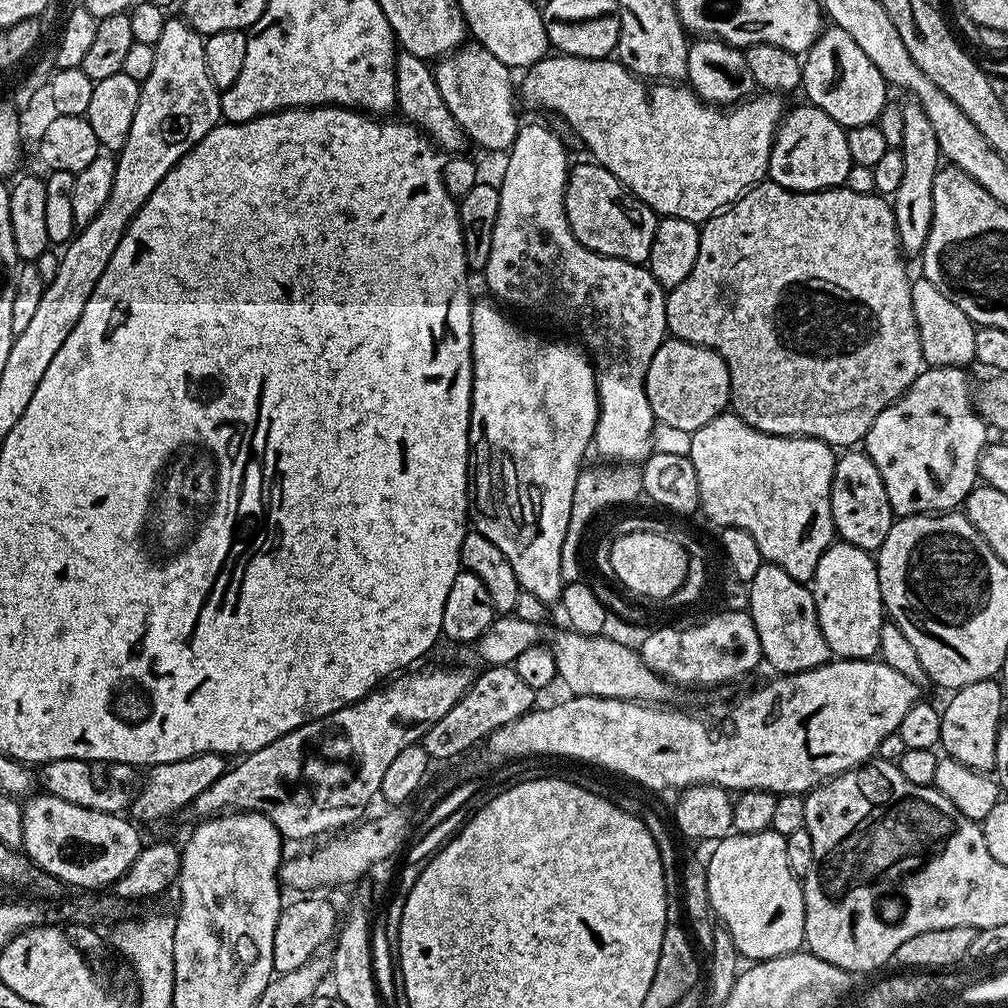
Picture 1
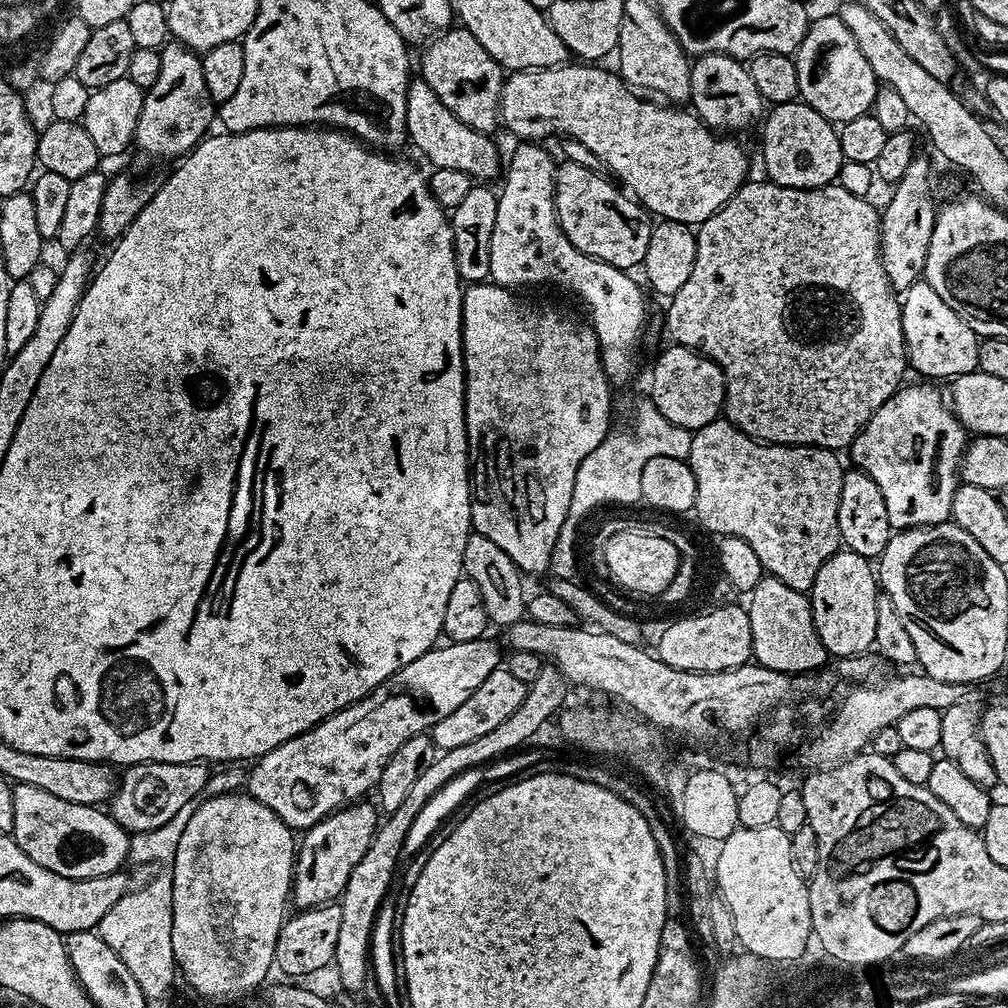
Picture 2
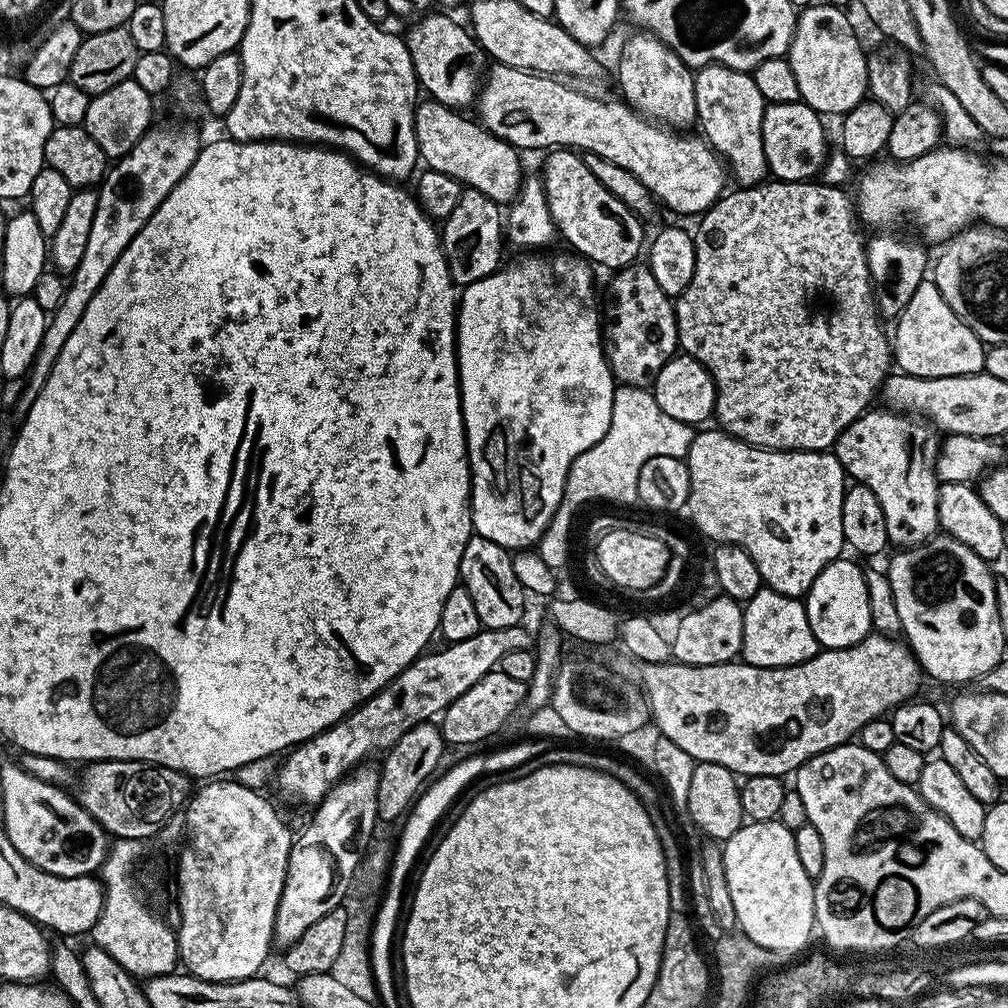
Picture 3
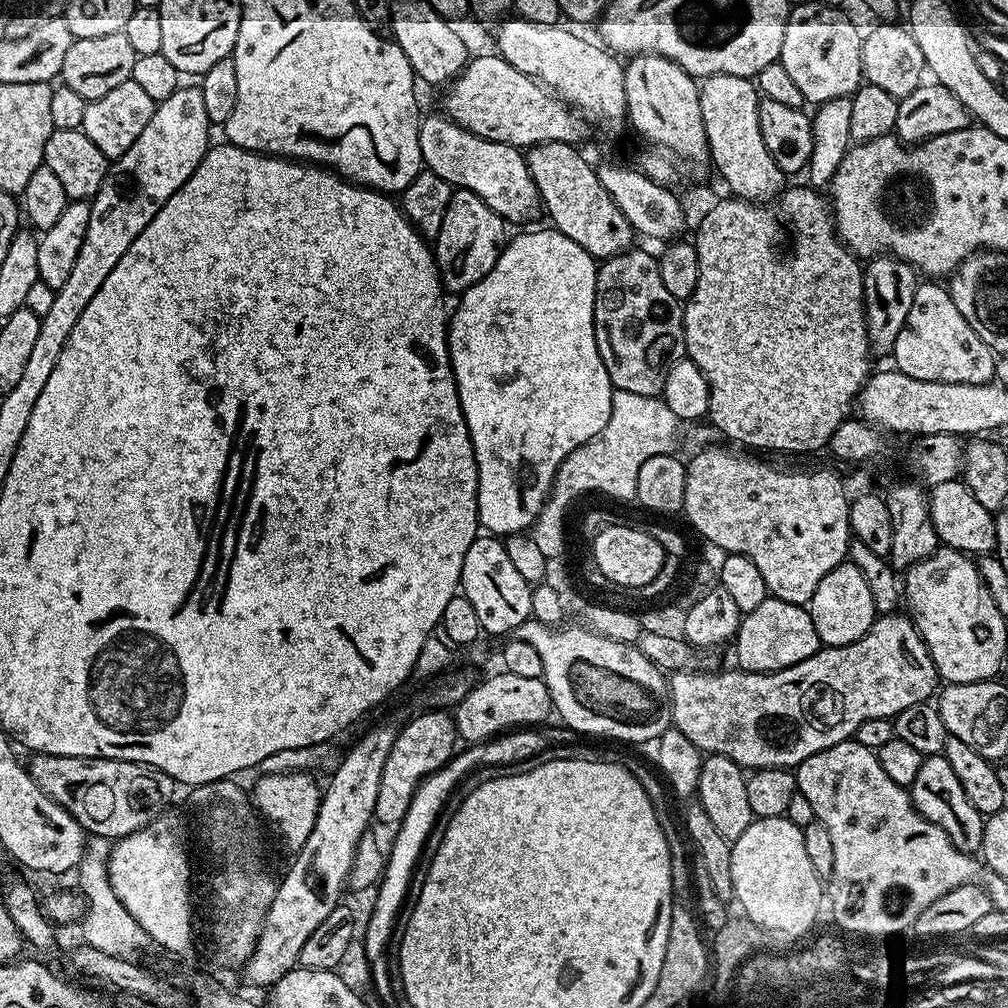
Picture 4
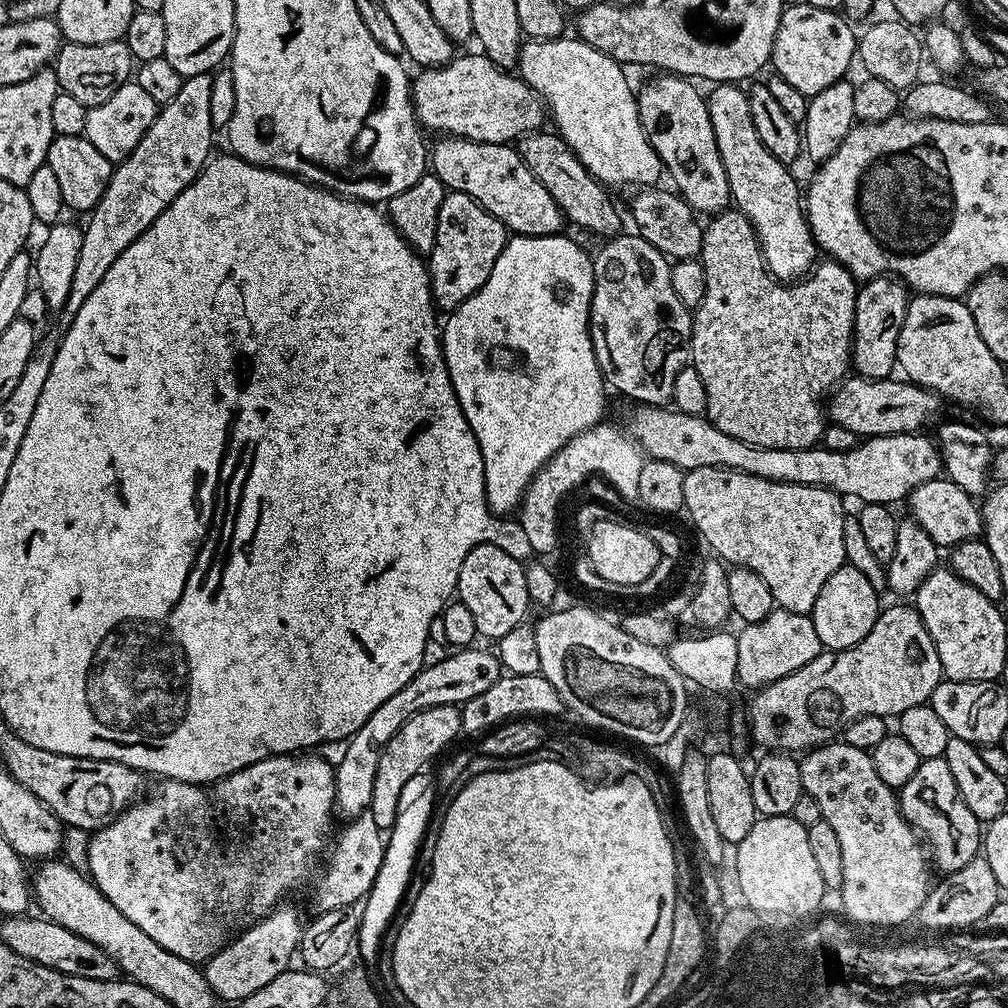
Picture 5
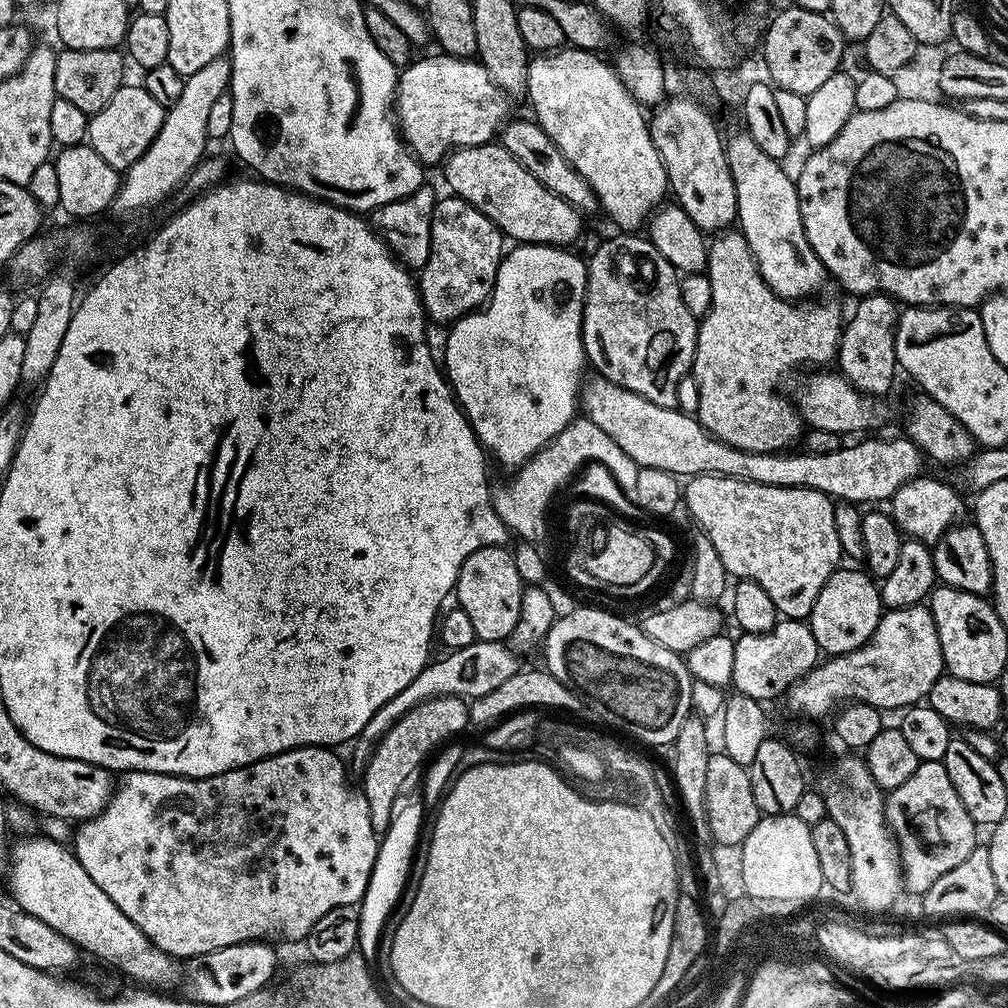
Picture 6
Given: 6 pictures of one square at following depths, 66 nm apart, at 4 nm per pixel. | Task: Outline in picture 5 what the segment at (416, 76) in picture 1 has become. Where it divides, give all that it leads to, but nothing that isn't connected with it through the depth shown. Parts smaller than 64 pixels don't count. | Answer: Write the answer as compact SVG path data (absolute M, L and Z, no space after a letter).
M444 136L430 148L430 168L434 175L444 183L445 189L461 192L474 198L494 218L498 218L509 233L521 236L550 236L561 231L566 221L564 213L550 198L550 190L538 182L538 178L526 167L519 151L507 144L487 144L465 140L463 136Z

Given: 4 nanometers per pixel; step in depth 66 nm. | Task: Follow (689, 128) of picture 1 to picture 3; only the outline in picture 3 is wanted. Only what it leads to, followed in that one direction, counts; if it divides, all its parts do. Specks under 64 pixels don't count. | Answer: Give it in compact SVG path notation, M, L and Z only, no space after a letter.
M493 63L487 69L484 83L480 86L474 112L477 112L475 115L486 131L502 138L517 150L525 150L524 148L551 150L561 147L579 150L581 153L593 152L601 155L614 166L620 166L630 174L634 174L634 177L646 186L650 196L660 204L664 203L672 212L681 212L684 216L694 215L695 217L697 214L707 212L720 199L725 191L726 165L716 155L716 151L708 145L707 140L699 135L688 136L692 134L661 126L645 118L623 99L603 100L600 96L587 96L586 93L579 92L568 84L571 83L555 76L546 76L538 72L527 72L525 68Z

